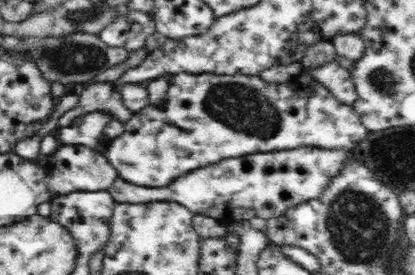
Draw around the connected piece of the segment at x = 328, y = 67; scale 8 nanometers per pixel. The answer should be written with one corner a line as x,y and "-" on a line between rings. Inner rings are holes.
336,61
327,62
324,66
303,74
313,76
344,104
353,107
355,100
358,100
358,93
355,91
355,84
351,78
350,71
346,71

